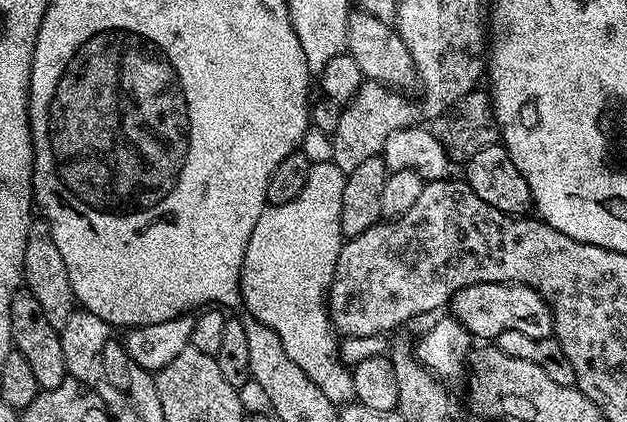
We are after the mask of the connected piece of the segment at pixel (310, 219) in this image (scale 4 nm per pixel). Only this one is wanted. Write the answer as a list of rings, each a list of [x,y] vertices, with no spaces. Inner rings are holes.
[[[313,162],[306,177],[306,185],[302,185],[298,197],[285,203],[265,206],[262,217],[258,217],[258,225],[254,225],[254,233],[250,233],[244,268],[240,271],[240,293],[246,311],[269,326],[281,338],[282,348],[291,361],[337,405],[351,404],[356,397],[354,377],[349,364],[340,360],[340,343],[332,322],[328,320],[326,302],[338,253],[346,242],[342,233],[342,189],[345,178],[346,173],[338,169],[336,163]]]

